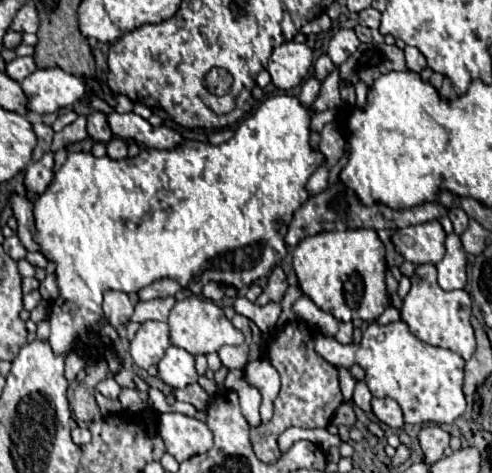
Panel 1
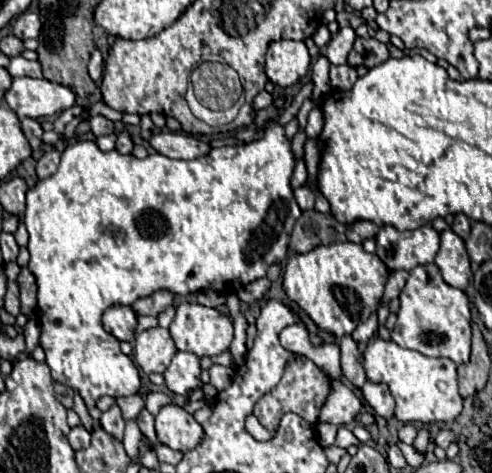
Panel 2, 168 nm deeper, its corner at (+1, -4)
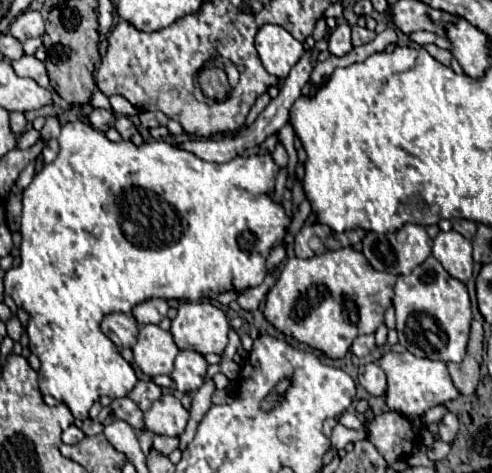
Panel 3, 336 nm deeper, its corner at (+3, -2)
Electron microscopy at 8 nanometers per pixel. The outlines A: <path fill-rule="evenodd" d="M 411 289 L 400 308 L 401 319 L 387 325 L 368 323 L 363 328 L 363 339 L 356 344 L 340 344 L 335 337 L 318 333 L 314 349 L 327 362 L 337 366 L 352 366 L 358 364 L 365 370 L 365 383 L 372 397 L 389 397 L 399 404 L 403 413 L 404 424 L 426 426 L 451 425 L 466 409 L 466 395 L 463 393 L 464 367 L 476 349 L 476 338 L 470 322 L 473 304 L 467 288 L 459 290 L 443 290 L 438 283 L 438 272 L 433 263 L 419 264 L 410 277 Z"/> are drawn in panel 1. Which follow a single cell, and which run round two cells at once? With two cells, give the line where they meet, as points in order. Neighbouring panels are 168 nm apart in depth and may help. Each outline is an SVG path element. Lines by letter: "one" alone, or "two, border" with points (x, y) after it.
A: two, border (400, 321), (422, 341), (431, 345), (452, 349), (466, 360)

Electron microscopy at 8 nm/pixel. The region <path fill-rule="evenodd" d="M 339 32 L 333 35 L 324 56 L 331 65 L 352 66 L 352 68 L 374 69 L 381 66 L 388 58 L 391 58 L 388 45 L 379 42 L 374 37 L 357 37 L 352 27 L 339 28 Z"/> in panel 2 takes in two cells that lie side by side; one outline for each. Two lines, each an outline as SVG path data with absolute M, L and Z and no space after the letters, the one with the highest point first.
M350 25L339 29L339 32L333 35L330 42L328 42L328 47L325 54L323 54L328 58L331 65L344 65L347 63L347 56L354 48L354 41L357 37L355 30Z
M356 37L354 48L347 56L347 64L355 69L361 66L374 69L375 66L381 66L388 58L391 58L388 45L379 42L375 37Z

